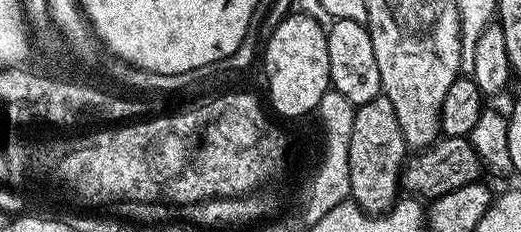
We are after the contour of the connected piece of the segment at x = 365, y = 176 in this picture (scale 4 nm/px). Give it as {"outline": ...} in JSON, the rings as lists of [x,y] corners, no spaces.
{"outline":[[[381,94],[359,105],[354,114],[354,134],[350,134],[350,190],[354,203],[369,216],[391,212],[402,192],[405,163],[402,126],[398,126],[398,114],[394,114],[390,98]]]}

